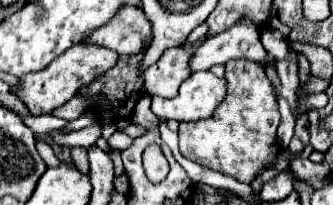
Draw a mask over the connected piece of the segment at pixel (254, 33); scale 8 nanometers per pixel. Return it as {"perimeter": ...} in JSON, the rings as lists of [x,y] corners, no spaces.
{"perimeter":[[[238,22],[232,28],[206,38],[190,60],[190,72],[210,70],[214,64],[226,64],[234,58],[248,58],[266,66],[268,52],[260,42],[260,32],[252,22]]]}

